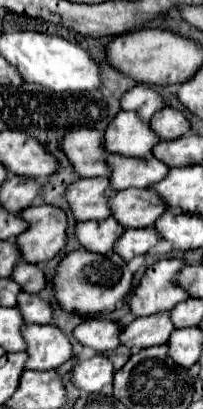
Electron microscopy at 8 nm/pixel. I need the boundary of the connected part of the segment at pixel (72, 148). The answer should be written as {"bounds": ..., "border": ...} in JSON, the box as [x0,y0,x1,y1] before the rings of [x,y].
{"bounds":[63,130,111,178],"border":[[[75,130],[75,134],[67,134],[63,138],[63,152],[83,178],[111,176],[107,152],[103,148],[103,130]]]}

